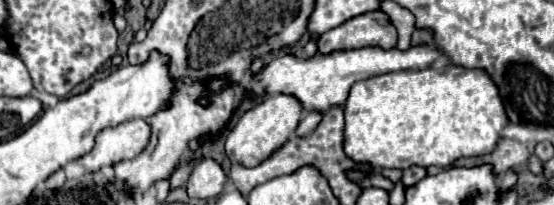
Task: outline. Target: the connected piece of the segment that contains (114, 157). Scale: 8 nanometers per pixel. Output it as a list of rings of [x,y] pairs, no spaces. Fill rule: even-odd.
[[[128,120],[126,124],[118,124],[118,128],[102,130],[92,152],[82,156],[78,162],[90,172],[96,172],[102,166],[138,156],[148,146],[148,140],[150,124],[146,120]]]

